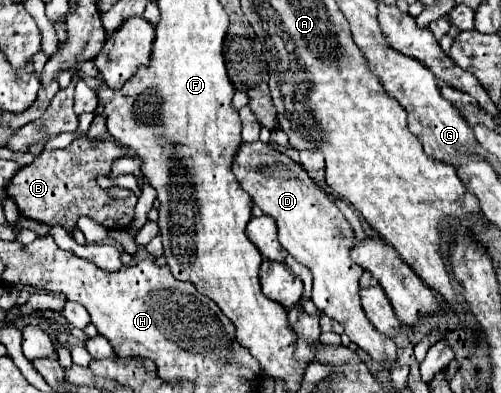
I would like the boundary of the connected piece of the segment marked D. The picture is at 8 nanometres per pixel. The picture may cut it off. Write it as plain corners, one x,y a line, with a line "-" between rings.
260,140
240,144
232,162
232,172
252,196
254,204
276,220
278,240
288,250
288,254
300,264
308,266
314,274
312,302
318,306
318,310
340,322
346,336
384,370
396,368
396,344
390,336
378,332
362,310
358,280
364,268
350,260
348,250
354,246
354,230
344,214
336,208
334,200
308,178
298,162

